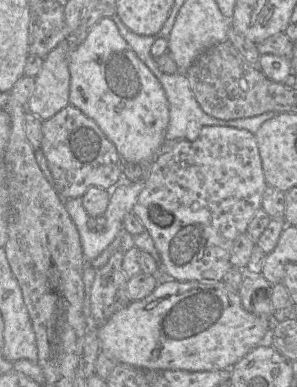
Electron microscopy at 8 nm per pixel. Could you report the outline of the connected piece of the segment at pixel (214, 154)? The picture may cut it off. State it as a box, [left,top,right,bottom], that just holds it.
[132,126,265,284]

